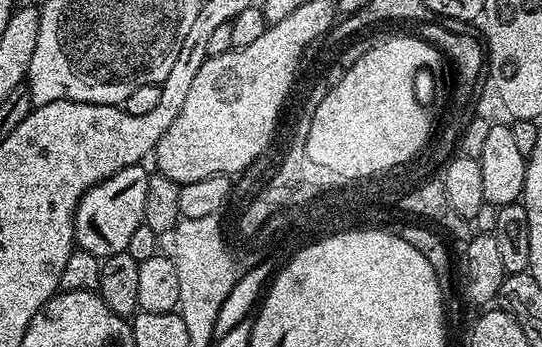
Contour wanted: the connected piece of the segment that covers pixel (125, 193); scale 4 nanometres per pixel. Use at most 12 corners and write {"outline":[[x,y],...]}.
{"outline":[[124,167],[84,194],[77,248],[99,259],[126,252],[144,223],[150,178]]}

